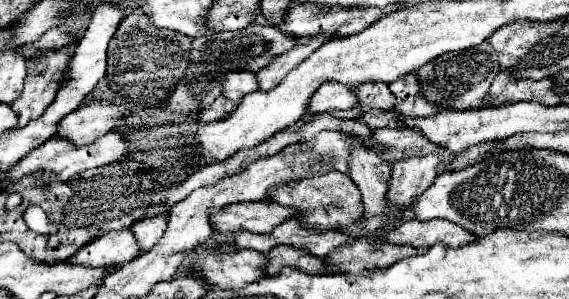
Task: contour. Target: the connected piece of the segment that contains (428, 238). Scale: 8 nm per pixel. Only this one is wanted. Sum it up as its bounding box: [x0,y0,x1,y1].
[384,219,476,249]

